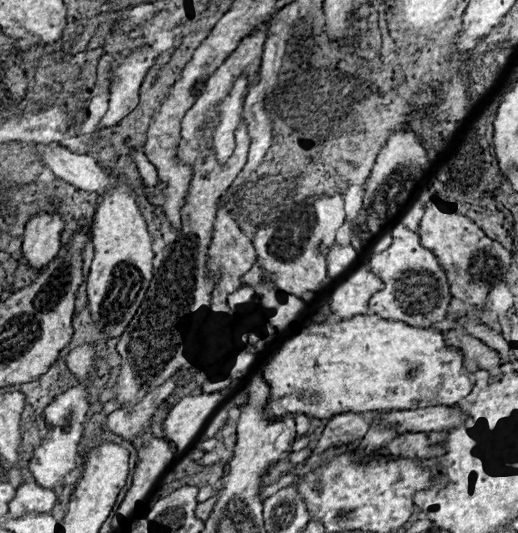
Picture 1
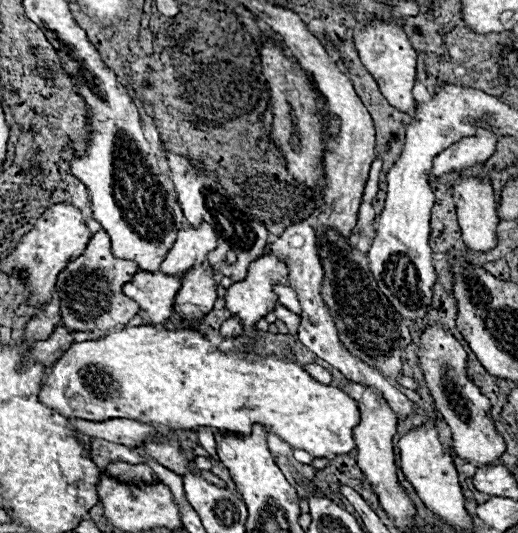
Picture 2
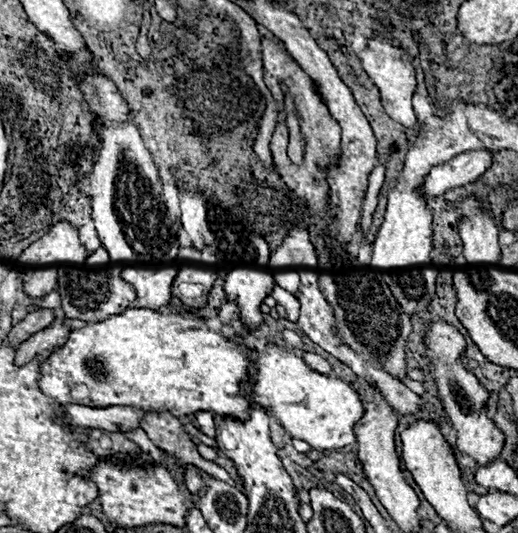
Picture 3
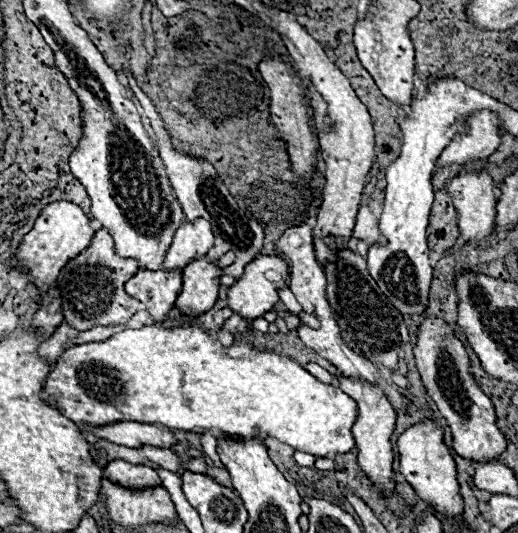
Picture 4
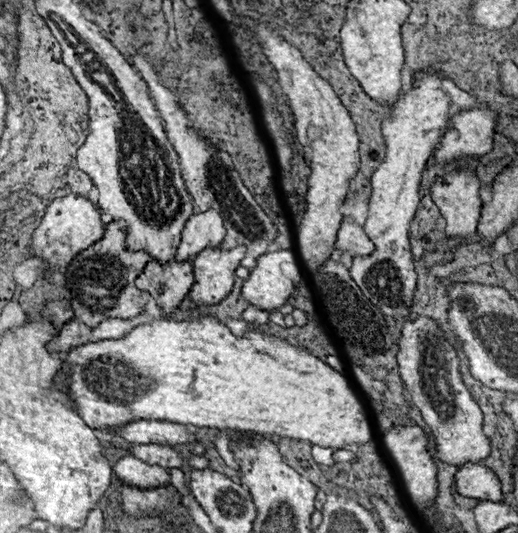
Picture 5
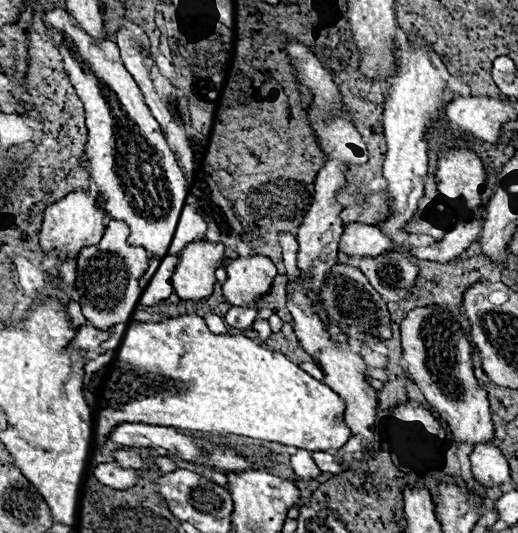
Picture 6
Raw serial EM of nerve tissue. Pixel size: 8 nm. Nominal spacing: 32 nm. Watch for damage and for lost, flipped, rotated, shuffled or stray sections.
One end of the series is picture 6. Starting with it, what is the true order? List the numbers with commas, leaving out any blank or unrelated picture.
6, 5, 4, 2, 3, 1

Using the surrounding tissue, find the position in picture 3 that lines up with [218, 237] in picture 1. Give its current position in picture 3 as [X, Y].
[303, 247]

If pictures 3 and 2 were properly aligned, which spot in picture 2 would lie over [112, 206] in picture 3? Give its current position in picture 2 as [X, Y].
[113, 193]

